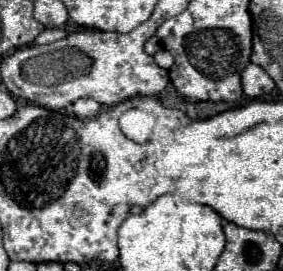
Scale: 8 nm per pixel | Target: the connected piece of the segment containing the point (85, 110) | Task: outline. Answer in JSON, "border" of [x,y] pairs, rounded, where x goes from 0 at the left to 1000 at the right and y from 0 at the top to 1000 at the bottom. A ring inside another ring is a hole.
{"border":[[[286,358],[286,365],[272,365],[258,387],[251,387],[251,402],[258,402],[258,417],[272,424],[272,432],[329,432],[329,424],[343,424],[343,410],[357,402],[357,387],[336,373],[336,365],[322,365],[322,358]]]}

